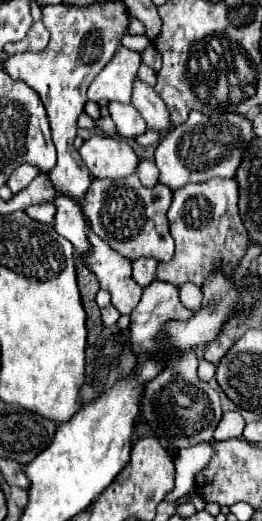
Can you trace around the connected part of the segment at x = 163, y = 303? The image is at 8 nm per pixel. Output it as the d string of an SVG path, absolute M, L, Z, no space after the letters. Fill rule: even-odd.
M155 280L147 288L143 288L141 302L131 312L131 324L129 324L129 332L131 332L129 344L131 344L131 352L135 354L135 358L141 362L141 360L145 360L145 356L151 356L153 352L157 352L155 340L161 340L161 332L165 332L165 324L169 324L173 320L189 320L191 314L193 312L181 304L179 290L173 284Z

